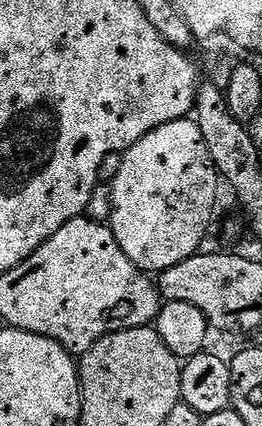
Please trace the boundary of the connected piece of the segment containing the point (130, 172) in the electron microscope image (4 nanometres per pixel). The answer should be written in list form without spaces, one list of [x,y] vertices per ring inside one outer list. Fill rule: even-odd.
[[[191,117],[179,118],[170,124],[154,128],[138,144],[123,151],[112,182],[112,219],[110,225],[122,252],[145,272],[159,272],[182,264],[190,256],[201,253],[208,225],[212,222],[212,209],[216,206],[218,171],[210,152],[203,142],[199,124]]]

